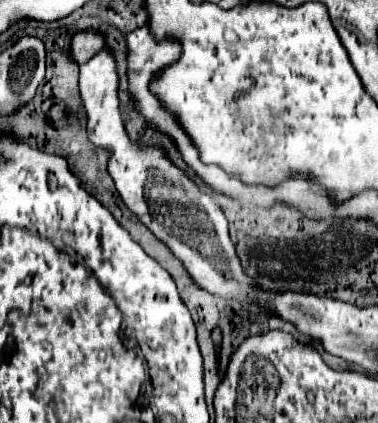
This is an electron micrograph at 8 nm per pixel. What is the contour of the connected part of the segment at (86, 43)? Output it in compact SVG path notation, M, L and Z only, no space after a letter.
M80 31L70 41L70 59L78 65L90 61L104 47L104 37L94 31Z

